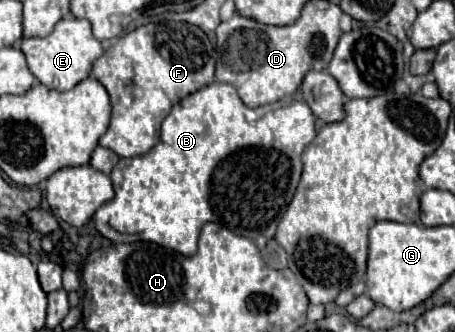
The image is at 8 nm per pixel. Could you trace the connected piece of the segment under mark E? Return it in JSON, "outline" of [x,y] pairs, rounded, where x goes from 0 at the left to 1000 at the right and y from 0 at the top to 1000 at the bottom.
{"outline":[[[163,48],[136,54],[119,78],[119,96],[97,108],[97,114],[62,114],[62,108],[53,108],[48,133],[44,133],[44,151],[53,157],[62,205],[79,229],[79,241],[92,247],[97,259],[105,259],[114,271],[132,271],[132,277],[154,271],[171,247],[193,235],[198,211],[202,211],[202,187],[211,175],[220,175],[224,157],[229,157],[220,127],[202,108],[198,66],[193,60],[171,60]]]}

